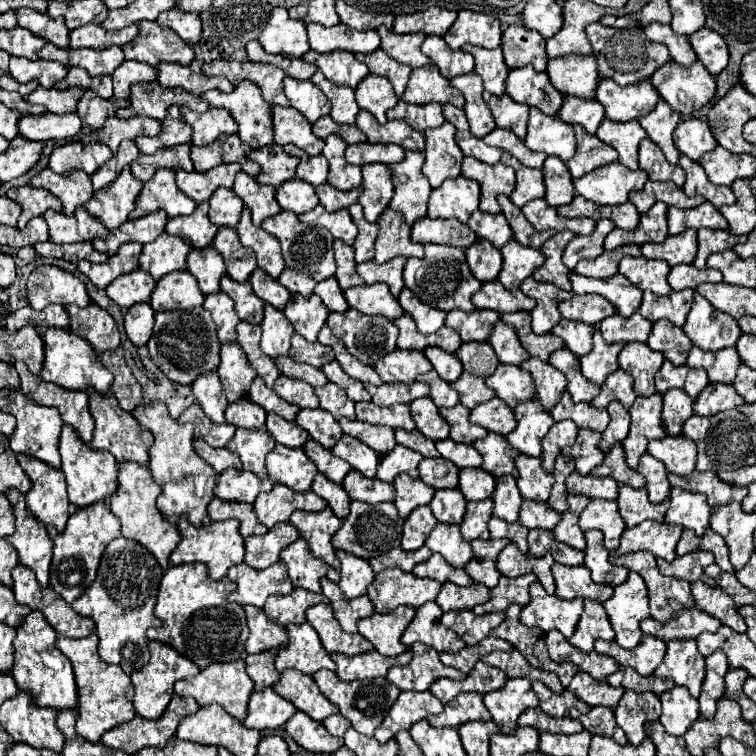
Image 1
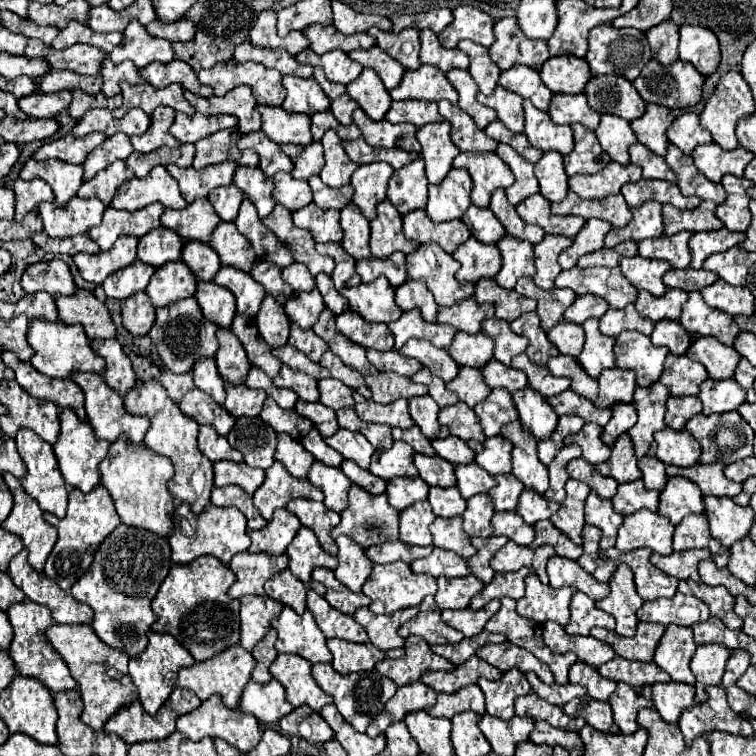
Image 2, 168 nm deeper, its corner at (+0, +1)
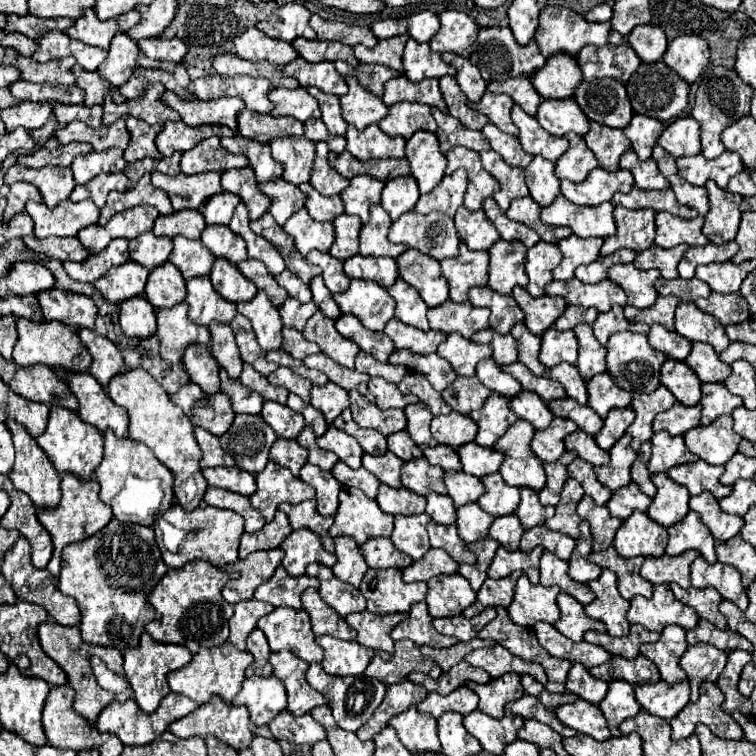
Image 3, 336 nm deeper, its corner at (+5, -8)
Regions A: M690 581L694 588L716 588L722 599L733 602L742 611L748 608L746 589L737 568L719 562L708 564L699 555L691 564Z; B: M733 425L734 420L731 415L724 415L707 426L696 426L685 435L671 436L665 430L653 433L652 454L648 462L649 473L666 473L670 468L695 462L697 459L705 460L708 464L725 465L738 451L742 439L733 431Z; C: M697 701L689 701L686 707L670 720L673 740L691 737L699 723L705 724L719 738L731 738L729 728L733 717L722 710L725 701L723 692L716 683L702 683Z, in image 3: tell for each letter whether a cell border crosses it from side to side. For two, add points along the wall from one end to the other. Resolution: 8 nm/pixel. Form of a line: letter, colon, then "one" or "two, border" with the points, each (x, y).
A: one
B: two, border (684, 435), (684, 444), (698, 458)
C: one

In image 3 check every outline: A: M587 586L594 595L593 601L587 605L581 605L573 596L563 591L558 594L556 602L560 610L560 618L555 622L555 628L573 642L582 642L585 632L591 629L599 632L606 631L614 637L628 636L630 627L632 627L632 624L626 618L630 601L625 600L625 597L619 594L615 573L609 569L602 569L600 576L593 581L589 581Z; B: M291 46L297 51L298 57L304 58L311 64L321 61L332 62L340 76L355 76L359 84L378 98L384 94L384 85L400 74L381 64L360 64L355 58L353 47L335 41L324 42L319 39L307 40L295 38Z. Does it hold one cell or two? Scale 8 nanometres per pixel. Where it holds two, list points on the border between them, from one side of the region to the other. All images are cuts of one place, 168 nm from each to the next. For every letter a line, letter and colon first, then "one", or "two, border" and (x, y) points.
A: two, border (584, 605), (584, 611), (592, 618), (598, 619), (605, 626), (606, 630)
B: two, border (333, 62), (336, 59), (342, 59), (354, 67), (360, 64)

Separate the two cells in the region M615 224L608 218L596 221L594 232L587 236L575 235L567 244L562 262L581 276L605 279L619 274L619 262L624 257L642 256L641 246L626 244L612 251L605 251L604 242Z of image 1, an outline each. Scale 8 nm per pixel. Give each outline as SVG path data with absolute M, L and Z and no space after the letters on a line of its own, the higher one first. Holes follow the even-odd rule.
M608 218L600 219L596 221L594 232L587 236L575 235L569 244L567 244L564 254L562 256L562 262L574 271L575 266L579 261L586 258L597 258L602 254L604 249L604 242L608 233L614 230L615 224Z
M626 244L612 251L604 251L597 258L586 258L579 261L574 271L581 276L605 279L619 274L619 262L624 257L642 256L641 246L638 244Z

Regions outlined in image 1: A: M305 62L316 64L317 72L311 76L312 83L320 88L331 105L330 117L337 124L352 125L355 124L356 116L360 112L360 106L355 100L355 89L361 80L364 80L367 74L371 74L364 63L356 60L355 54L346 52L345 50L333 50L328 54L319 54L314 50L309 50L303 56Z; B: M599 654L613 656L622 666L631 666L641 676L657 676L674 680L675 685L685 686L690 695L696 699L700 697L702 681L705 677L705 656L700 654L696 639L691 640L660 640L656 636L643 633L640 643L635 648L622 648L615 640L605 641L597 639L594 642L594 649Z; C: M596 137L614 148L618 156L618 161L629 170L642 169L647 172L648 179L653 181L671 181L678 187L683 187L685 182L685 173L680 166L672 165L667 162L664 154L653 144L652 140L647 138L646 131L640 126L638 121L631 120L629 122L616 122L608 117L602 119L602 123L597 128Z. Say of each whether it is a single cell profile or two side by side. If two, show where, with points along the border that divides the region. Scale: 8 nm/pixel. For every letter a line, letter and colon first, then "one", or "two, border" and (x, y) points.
A: two, border (317, 69), (331, 81), (354, 89)
B: two, border (667, 643), (663, 657), (653, 670), (653, 674)
C: two, border (646, 138), (638, 145), (637, 166), (639, 168)

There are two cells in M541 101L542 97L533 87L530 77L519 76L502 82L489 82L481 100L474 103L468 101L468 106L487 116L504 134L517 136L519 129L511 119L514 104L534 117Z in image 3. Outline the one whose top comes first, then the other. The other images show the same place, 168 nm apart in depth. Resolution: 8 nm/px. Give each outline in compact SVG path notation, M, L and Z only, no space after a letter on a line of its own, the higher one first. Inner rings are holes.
M519 76L502 82L489 82L486 91L492 94L506 94L514 104L521 106L529 116L537 115L542 97L533 87L530 77Z
M486 91L479 102L471 103L471 101L468 101L468 106L472 110L487 116L487 119L492 124L495 124L504 134L518 135L519 129L516 128L511 119L511 110L514 102L510 96L506 94L492 94L492 92Z

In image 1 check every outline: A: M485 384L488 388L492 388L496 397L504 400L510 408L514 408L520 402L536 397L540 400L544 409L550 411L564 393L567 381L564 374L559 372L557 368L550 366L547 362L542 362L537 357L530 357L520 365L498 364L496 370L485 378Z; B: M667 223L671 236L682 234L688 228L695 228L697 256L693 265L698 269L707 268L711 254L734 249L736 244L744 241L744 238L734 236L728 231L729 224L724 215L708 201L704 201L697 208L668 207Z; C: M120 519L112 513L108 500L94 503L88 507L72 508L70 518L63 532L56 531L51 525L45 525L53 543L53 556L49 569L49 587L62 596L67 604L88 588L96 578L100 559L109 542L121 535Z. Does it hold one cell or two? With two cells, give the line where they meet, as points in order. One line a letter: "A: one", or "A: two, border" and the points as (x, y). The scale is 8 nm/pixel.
A: two, border (518, 365), (525, 369), (531, 377), (535, 396)
B: two, border (727, 229), (702, 227), (696, 230)
C: one

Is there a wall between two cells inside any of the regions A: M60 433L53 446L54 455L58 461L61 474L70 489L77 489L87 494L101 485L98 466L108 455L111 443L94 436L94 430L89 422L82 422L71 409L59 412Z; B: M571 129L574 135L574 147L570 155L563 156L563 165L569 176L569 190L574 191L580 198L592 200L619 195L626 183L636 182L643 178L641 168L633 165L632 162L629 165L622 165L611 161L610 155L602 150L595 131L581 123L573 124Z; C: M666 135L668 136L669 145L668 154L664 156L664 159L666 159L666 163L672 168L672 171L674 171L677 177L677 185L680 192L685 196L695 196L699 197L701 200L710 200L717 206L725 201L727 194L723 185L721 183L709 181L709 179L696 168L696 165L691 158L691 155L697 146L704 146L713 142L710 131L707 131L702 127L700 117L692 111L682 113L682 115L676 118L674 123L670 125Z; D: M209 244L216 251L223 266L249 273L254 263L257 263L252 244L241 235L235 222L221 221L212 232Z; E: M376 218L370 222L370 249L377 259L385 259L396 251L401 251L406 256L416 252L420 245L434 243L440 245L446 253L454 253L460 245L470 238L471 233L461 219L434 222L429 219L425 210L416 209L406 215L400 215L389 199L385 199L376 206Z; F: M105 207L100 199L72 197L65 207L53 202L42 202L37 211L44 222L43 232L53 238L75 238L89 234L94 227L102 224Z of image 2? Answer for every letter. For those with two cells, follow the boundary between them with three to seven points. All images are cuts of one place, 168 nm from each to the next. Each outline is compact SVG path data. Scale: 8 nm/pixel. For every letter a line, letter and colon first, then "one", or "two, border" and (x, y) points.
A: one
B: two, border (611, 162), (608, 162), (597, 172), (577, 173), (569, 177)
C: two, border (669, 144), (675, 144), (685, 154), (690, 156)
D: one
E: two, border (403, 215), (401, 217), (403, 234), (419, 245)
F: one

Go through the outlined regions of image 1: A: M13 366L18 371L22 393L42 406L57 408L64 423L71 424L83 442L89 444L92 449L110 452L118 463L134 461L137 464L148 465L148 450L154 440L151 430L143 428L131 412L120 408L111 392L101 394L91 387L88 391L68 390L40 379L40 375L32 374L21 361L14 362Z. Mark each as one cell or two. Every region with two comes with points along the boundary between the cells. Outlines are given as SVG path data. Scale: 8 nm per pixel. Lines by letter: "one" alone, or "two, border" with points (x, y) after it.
A: two, border (87, 391), (89, 413), (94, 423), (89, 443)

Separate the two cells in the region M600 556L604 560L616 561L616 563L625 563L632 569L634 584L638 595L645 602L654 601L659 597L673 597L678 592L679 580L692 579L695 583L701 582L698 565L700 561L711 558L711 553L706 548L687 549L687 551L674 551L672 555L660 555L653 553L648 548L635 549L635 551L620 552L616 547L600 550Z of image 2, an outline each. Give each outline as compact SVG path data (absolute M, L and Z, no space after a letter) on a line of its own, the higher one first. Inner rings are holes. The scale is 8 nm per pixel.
M615 546L604 551L600 550L600 556L604 560L625 563L632 569L636 590L645 602L654 601L659 597L673 597L678 592L679 579L657 569L650 561L652 553L653 551L648 548L620 552Z
M706 548L687 549L687 551L674 551L672 555L652 553L650 561L660 571L664 571L679 580L692 579L695 583L701 582L698 565L700 561L711 558Z

